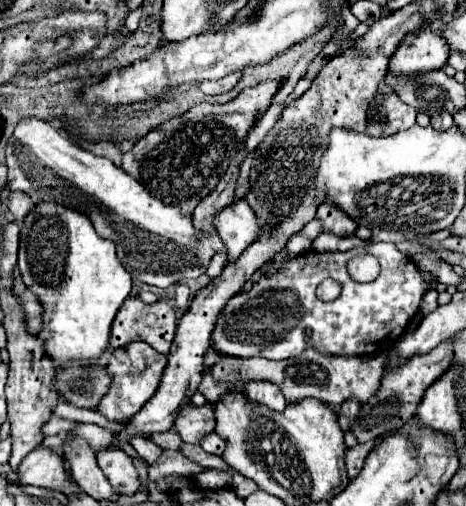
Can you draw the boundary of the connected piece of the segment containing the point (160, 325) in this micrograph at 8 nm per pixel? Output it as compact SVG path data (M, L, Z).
M128 298L128 302L124 302L124 306L120 308L120 314L116 314L116 322L112 324L110 350L126 346L128 342L134 342L134 340L144 340L160 354L168 354L174 332L176 332L176 312L174 308L170 308L170 304L156 302L148 306L140 298Z

